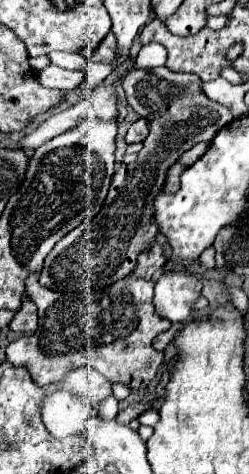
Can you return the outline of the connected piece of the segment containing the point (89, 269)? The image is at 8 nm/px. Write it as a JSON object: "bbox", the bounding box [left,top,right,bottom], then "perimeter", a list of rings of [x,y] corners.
{"bbox":[40,67,232,291],"perimeter":[[[166,67],[158,69],[126,69],[120,75],[120,83],[124,87],[128,105],[136,111],[138,117],[148,119],[148,137],[142,141],[142,151],[138,153],[138,159],[132,165],[126,165],[124,169],[118,169],[112,177],[112,185],[106,197],[106,203],[102,205],[100,213],[88,221],[84,221],[78,229],[70,231],[66,237],[62,237],[52,253],[44,261],[44,269],[40,275],[40,285],[56,289],[56,291],[82,291],[82,289],[104,289],[110,287],[114,281],[124,279],[136,265],[138,255],[154,241],[158,233],[158,225],[154,221],[154,197],[162,191],[166,183],[166,173],[170,165],[174,165],[184,151],[194,147],[200,141],[212,141],[212,137],[232,121],[232,113],[210,101],[202,89],[200,79],[190,73],[174,73]]]}

